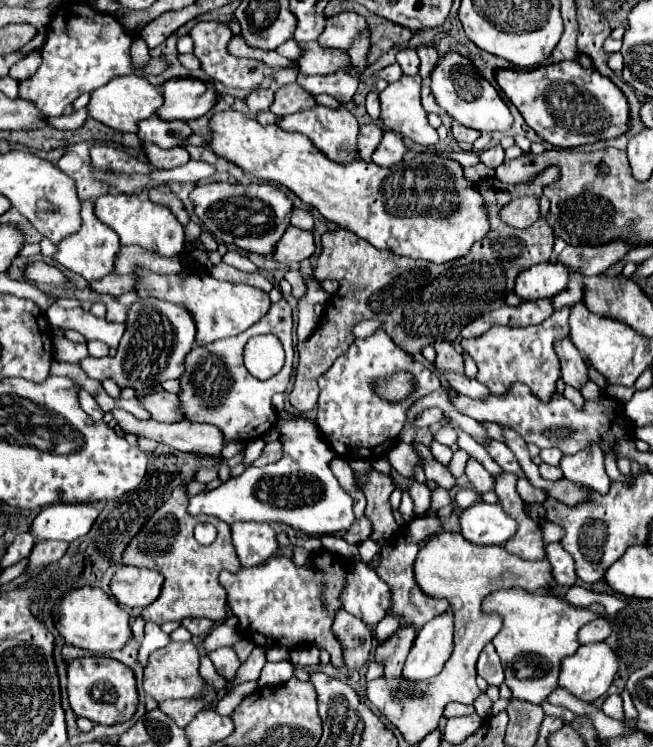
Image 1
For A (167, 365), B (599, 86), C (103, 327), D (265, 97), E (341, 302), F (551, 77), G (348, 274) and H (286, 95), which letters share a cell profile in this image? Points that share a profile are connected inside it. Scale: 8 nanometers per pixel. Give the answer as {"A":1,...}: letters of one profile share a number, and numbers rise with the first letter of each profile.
{"A":1,"B":2,"C":3,"D":4,"E":5,"F":2,"G":5,"H":6}

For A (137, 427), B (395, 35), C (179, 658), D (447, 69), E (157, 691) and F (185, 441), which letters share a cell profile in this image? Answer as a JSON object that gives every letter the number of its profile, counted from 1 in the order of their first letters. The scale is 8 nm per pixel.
{"A":1,"B":2,"C":3,"D":4,"E":3,"F":1}

